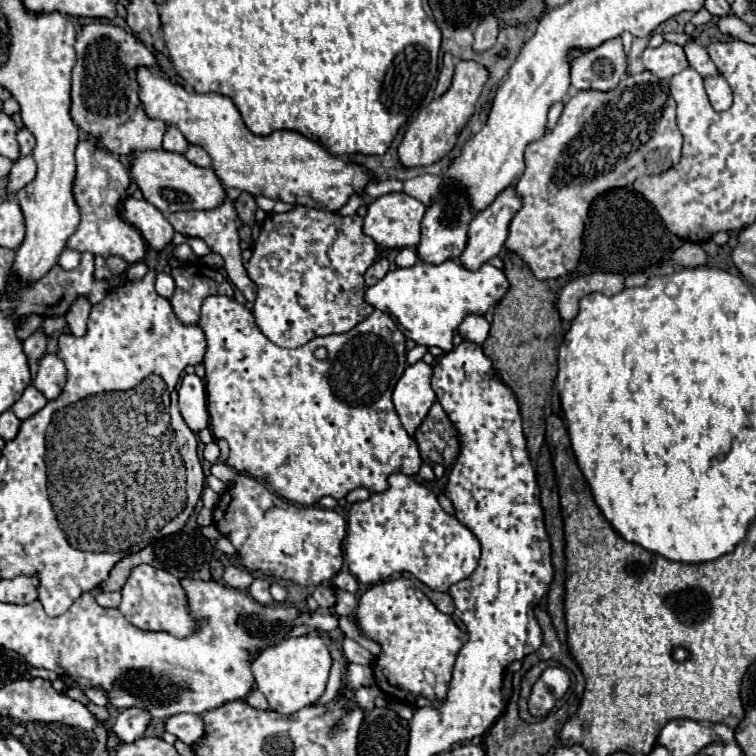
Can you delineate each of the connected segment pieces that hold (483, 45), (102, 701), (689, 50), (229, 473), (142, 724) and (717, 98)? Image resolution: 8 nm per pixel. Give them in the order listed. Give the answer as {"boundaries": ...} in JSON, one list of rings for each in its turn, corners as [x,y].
{"boundaries":[[[[487,16],[475,30],[475,42],[473,42],[473,50],[475,52],[487,52],[493,48],[495,40],[497,40],[497,32],[499,32],[499,26],[497,26],[497,18],[493,16]]],[[[87,688],[85,696],[97,706],[107,706],[107,694],[101,688]]],[[[695,40],[687,42],[687,44],[683,46],[683,50],[685,50],[685,56],[687,56],[687,60],[689,60],[689,66],[695,68],[703,78],[707,78],[707,76],[717,76],[717,74],[719,74],[717,68],[715,68],[715,64],[711,62],[707,50],[705,50],[703,46],[699,46]]],[[[215,462],[213,468],[211,468],[211,474],[217,476],[219,480],[223,480],[225,486],[233,486],[233,482],[235,482],[235,474],[237,474],[237,472],[235,472],[231,466],[223,464],[223,462]]],[[[129,708],[129,710],[123,710],[115,724],[109,728],[123,744],[129,744],[129,742],[135,742],[143,736],[145,728],[147,728],[147,722],[149,722],[149,714],[141,708]]],[[[719,76],[719,80],[715,80],[715,96],[711,96],[711,106],[715,112],[727,110],[733,102],[733,94],[731,88],[727,84],[727,80],[723,76]]]]}

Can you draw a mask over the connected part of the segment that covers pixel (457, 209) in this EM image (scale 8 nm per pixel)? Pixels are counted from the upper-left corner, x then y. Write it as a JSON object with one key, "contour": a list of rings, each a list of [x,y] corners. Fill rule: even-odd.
{"contour":[[[445,184],[437,196],[433,198],[431,206],[427,208],[423,222],[421,222],[421,242],[417,246],[417,254],[423,262],[441,264],[445,260],[457,260],[467,246],[469,238],[469,224],[475,212],[471,208],[469,196],[465,194],[463,186],[459,184]]]}

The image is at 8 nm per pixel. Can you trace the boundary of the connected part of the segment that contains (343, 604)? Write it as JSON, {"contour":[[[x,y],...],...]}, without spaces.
{"contour":[[[337,590],[337,602],[335,602],[335,612],[337,612],[337,616],[349,616],[349,620],[355,622],[355,618],[353,618],[355,610],[357,610],[357,600],[355,600],[355,596],[349,594],[349,592]]]}

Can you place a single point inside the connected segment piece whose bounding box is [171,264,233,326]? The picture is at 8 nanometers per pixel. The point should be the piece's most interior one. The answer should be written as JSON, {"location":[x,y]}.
{"location":[193,283]}

